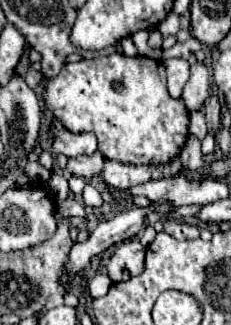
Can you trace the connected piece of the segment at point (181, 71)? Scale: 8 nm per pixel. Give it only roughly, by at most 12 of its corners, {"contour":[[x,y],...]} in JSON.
{"contour":[[164,61],[170,95],[180,97],[188,81],[188,61]]}

